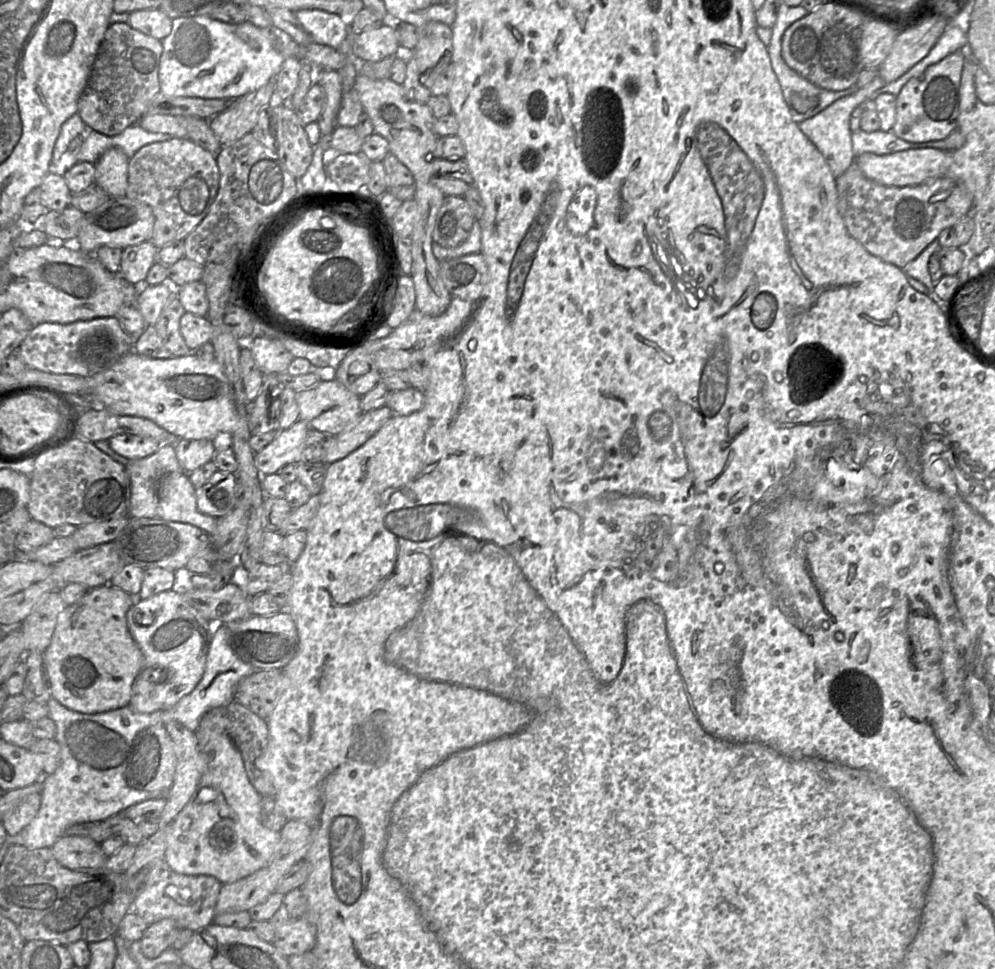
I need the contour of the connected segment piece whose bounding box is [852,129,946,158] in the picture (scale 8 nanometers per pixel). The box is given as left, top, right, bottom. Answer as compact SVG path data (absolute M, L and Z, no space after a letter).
M858 129L852 132L852 151L855 158L863 153L888 155L904 150L925 148L946 150L945 139L923 143L911 143L898 138L893 131L884 132L879 129L874 132L865 132Z

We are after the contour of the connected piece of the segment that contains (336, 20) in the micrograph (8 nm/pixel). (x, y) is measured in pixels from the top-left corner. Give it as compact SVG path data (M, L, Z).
M302 9L294 12L303 28L316 43L339 47L349 33L346 17L318 9Z

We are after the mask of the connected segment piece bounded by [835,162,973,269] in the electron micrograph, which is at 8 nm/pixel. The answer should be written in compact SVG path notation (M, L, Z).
M854 162L835 181L838 209L849 234L869 253L900 269L973 207L973 195L960 181L949 177L915 186L884 186L868 179Z

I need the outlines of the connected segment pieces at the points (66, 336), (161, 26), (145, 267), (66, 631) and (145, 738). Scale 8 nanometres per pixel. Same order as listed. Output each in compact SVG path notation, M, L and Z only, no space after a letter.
M101 317L69 324L44 322L33 328L18 349L27 368L52 374L90 378L113 366L133 351L134 339L116 317Z
M159 8L132 11L127 23L132 28L160 41L172 30L172 19Z
M150 241L122 250L119 274L129 283L142 286L151 266L158 261L158 248Z
M109 584L90 589L59 616L51 642L43 652L50 680L50 693L66 708L84 714L115 710L129 705L132 685L142 671L142 653L131 636L126 613L141 600L138 594L128 594Z
M159 723L143 729L136 735L126 762L126 782L132 788L156 795L156 798L166 798L173 785L176 767L174 743L165 724Z

